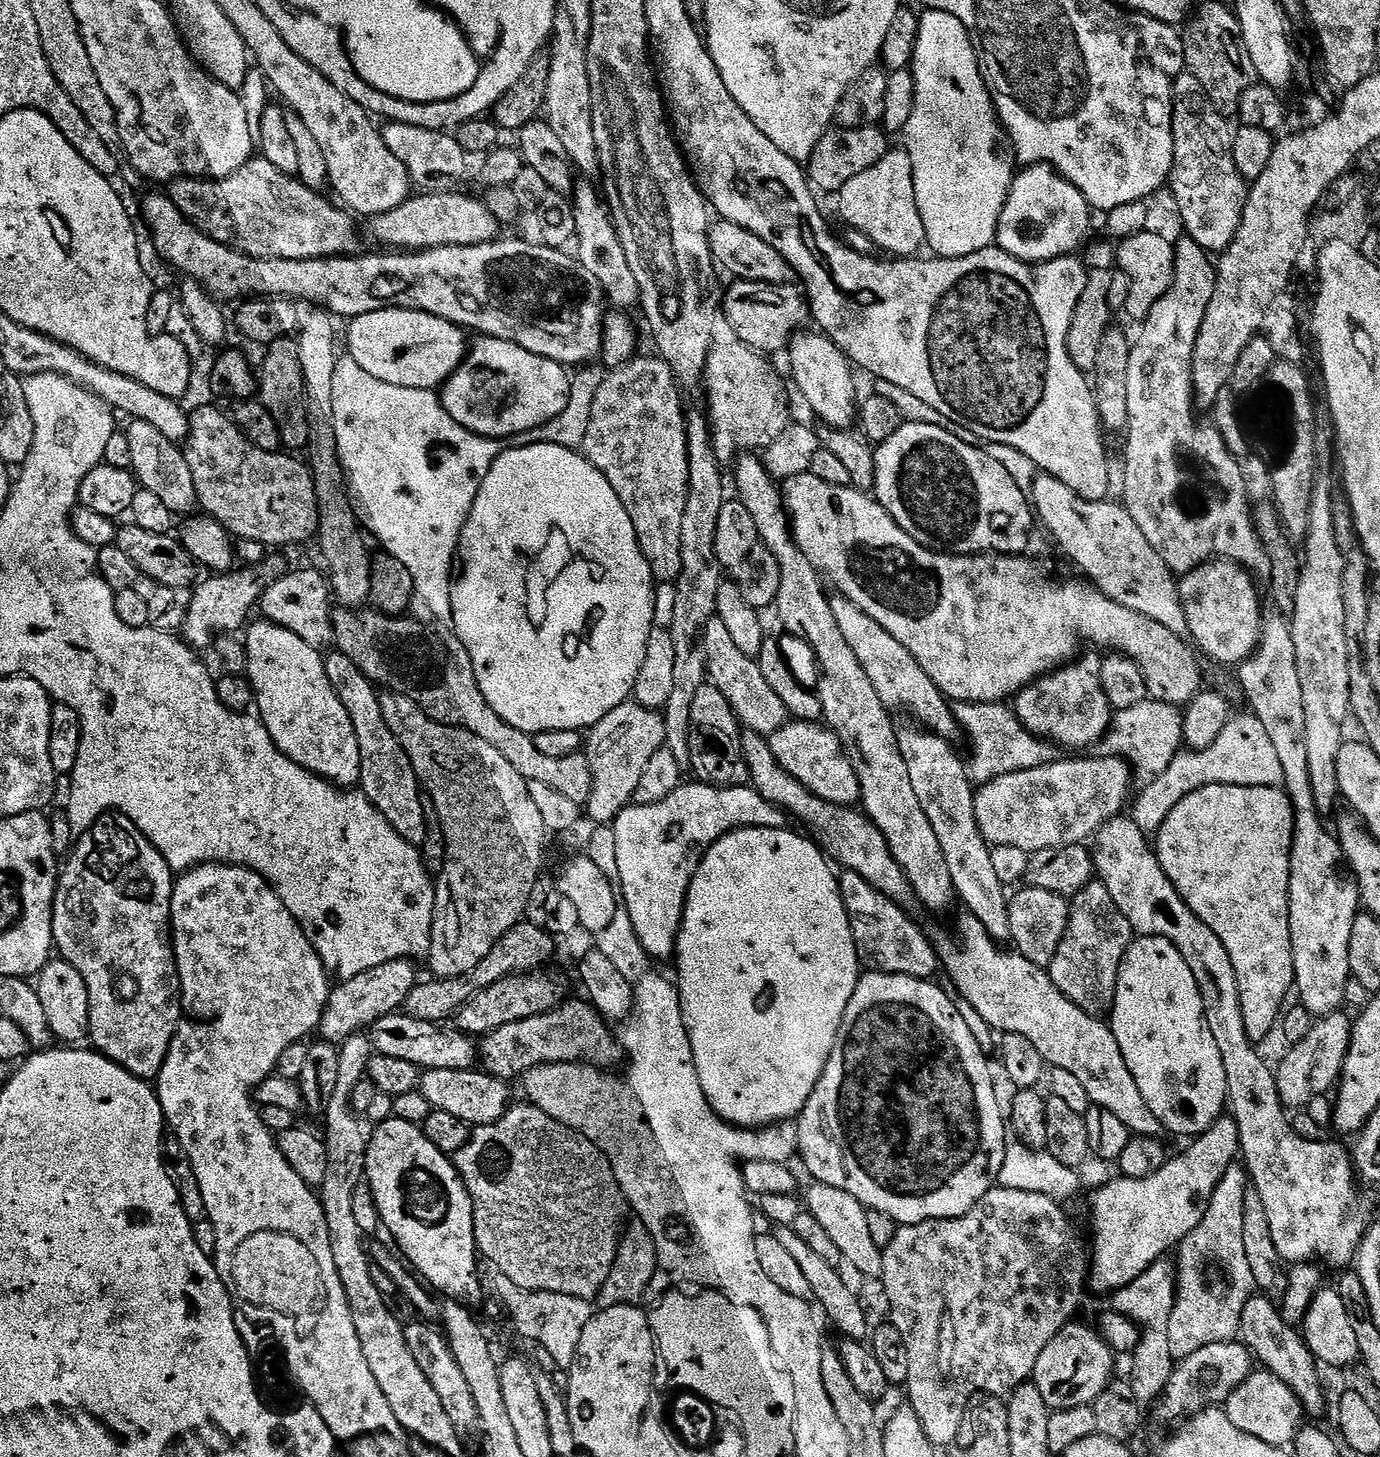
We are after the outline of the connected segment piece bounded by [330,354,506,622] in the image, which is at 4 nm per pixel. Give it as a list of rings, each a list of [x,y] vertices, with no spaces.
[[[347,354],[341,355],[334,366],[330,398],[332,399],[332,434],[336,443],[336,457],[340,460],[340,469],[344,471],[346,491],[355,505],[354,511],[357,521],[362,525],[365,533],[372,532],[373,538],[384,547],[381,549],[387,555],[394,557],[404,567],[405,577],[410,581],[410,588],[415,599],[426,602],[430,606],[433,621],[451,621],[454,557],[457,555],[460,545],[460,532],[464,529],[465,522],[468,521],[472,503],[480,489],[481,480],[488,472],[488,467],[506,451],[505,441],[495,436],[479,436],[462,426],[458,426],[458,422],[454,422],[454,418],[450,418],[441,397],[435,391],[426,388],[390,386],[390,382],[378,382],[378,378],[366,374],[366,370],[362,370],[358,366],[358,362],[354,362],[354,358]]]

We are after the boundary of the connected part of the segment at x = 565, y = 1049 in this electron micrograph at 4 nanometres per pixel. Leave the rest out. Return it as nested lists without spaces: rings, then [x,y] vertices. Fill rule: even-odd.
[[[580,1000],[561,1003],[551,1012],[522,1018],[522,1022],[510,1022],[486,1033],[478,1044],[479,1067],[505,1082],[512,1082],[515,1076],[523,1077],[539,1064],[591,1064],[601,1070],[615,1069],[612,1067],[622,1060],[619,1041],[608,1033],[609,1025],[604,1017],[591,1004]]]

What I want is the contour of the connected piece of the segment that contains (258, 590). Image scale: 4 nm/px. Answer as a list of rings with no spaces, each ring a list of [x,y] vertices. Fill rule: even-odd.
[[[238,568],[209,575],[209,580],[202,581],[197,587],[195,585],[182,627],[183,639],[193,649],[204,650],[217,634],[239,633],[249,619],[248,611],[259,605],[261,596],[268,589],[270,580],[269,577],[264,577],[262,569]]]

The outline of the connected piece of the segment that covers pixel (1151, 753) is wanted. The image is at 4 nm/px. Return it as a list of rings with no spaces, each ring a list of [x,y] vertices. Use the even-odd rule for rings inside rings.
[[[1151,698],[1143,700],[1138,706],[1130,706],[1130,710],[1115,713],[1103,740],[1103,751],[1110,756],[1119,756],[1131,765],[1135,775],[1137,772],[1143,778],[1158,777],[1181,751],[1181,709],[1175,704],[1163,704]]]

